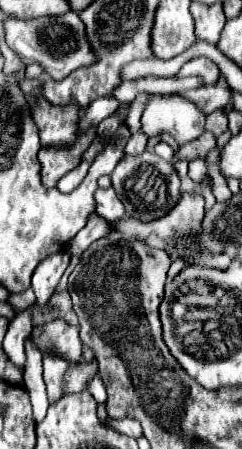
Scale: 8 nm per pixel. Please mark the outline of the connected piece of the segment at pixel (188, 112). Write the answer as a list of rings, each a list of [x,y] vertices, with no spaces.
[[[148,94],[142,112],[142,130],[148,136],[168,132],[180,146],[204,132],[206,114],[180,94]]]

